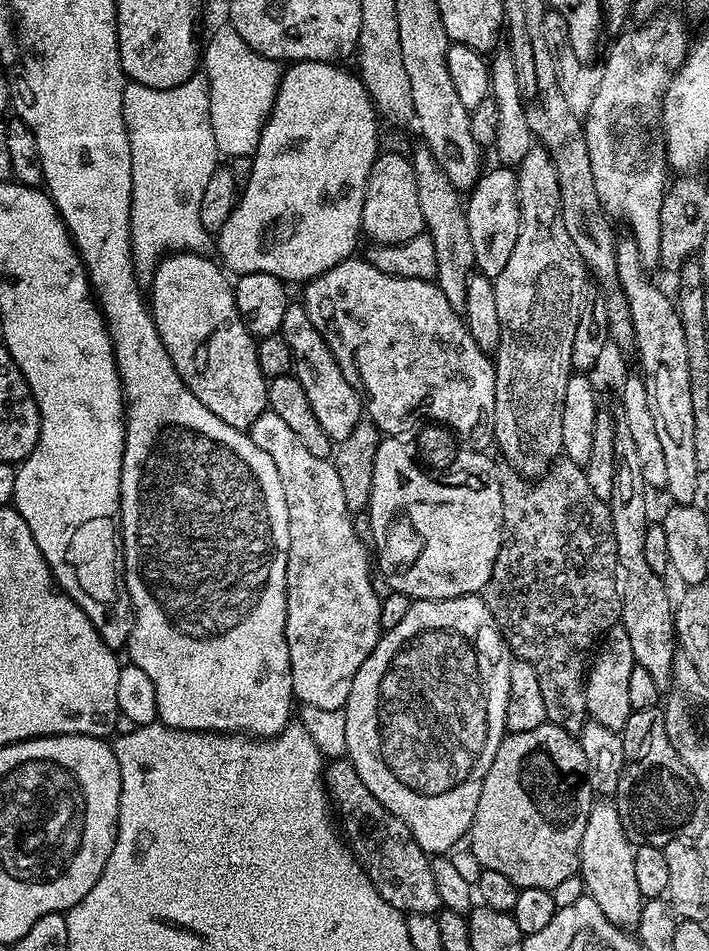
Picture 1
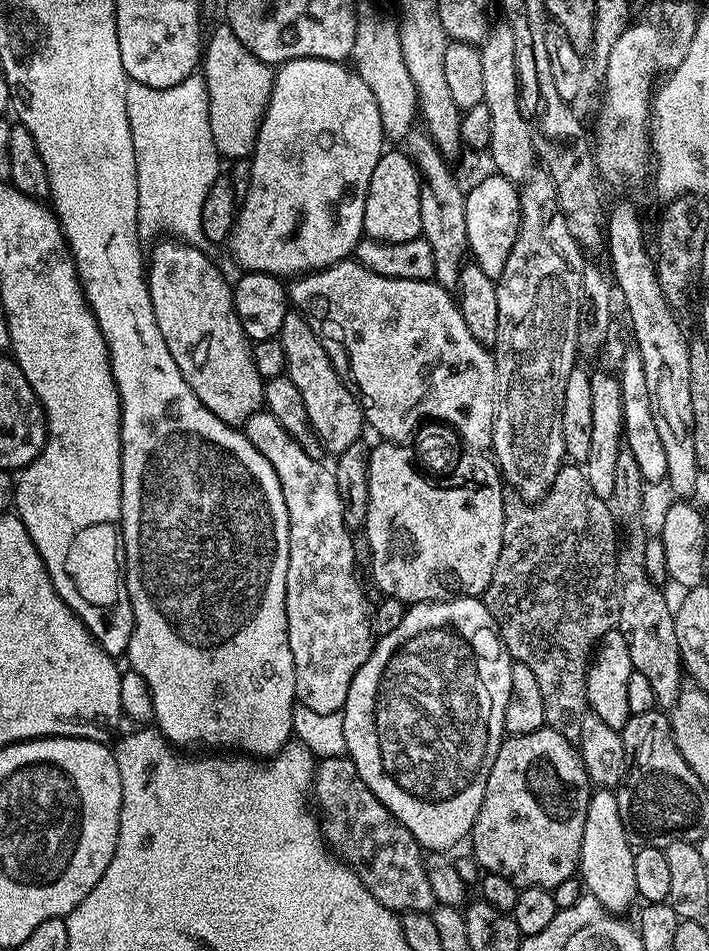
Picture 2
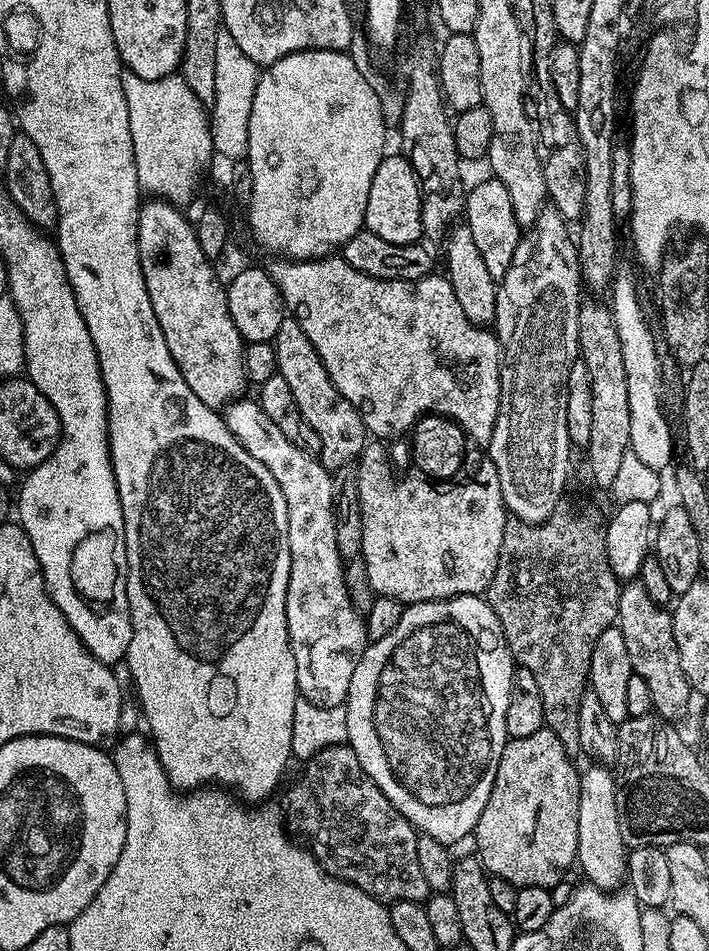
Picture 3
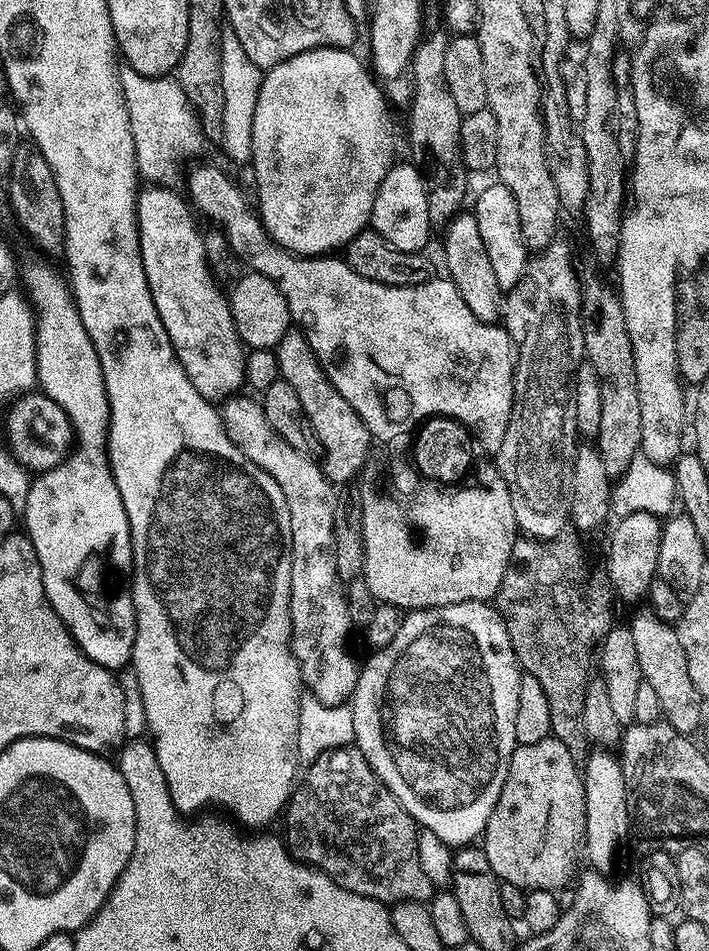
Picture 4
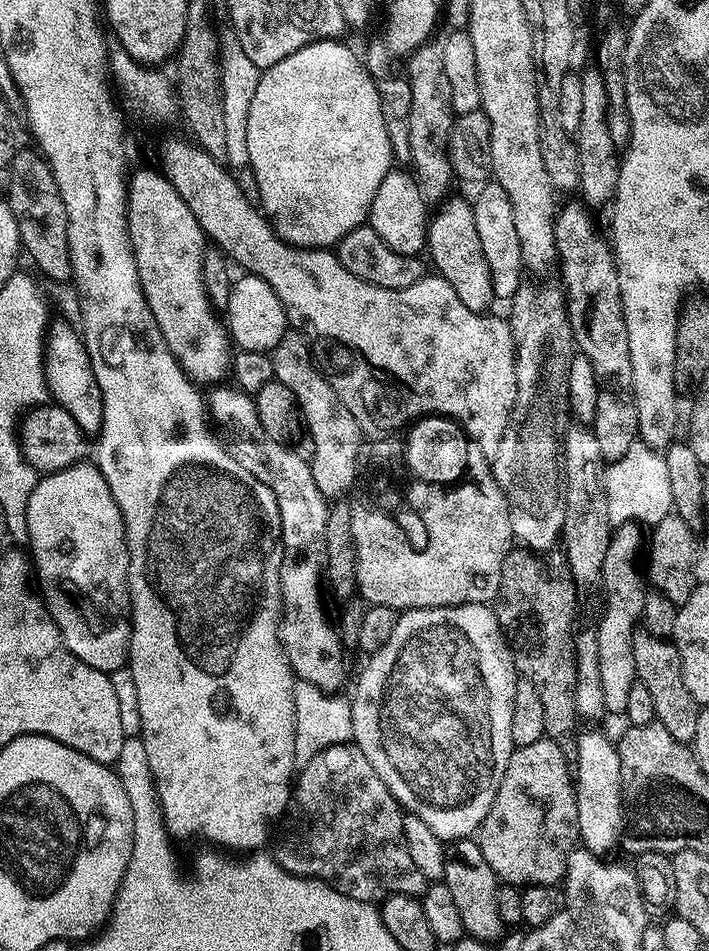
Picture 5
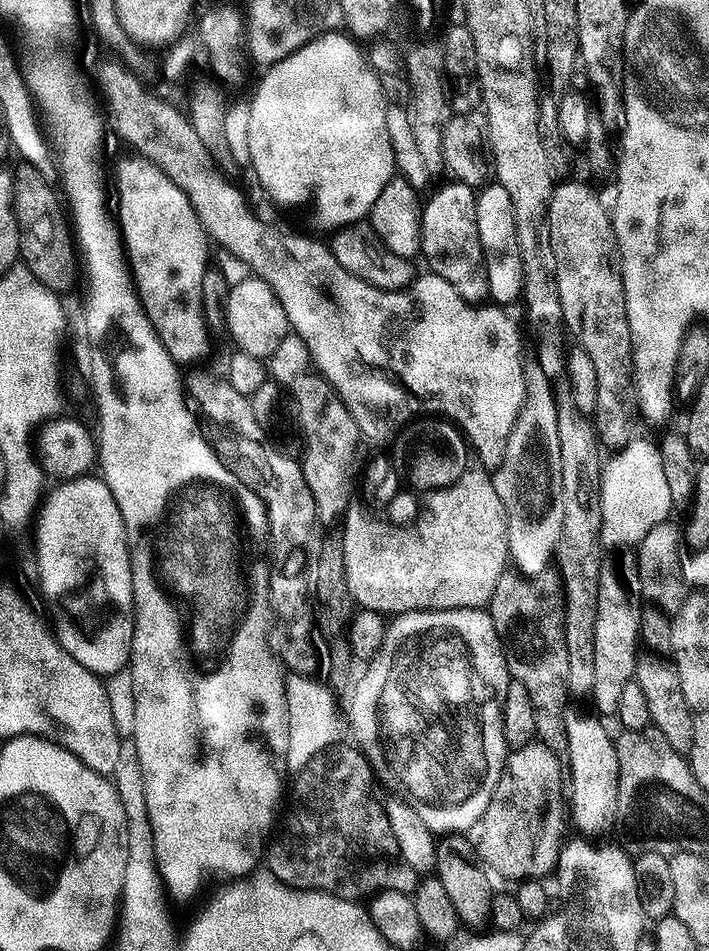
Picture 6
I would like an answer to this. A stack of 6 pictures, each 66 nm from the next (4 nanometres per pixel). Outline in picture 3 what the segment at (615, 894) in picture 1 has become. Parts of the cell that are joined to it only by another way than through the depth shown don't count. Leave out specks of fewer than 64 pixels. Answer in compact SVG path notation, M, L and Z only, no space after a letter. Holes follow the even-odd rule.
M592 766L580 778L580 851L578 853L578 868L585 872L589 883L605 890L616 890L621 887L622 878L628 875L628 852L624 829L622 827L622 796L618 784L612 781L611 767Z

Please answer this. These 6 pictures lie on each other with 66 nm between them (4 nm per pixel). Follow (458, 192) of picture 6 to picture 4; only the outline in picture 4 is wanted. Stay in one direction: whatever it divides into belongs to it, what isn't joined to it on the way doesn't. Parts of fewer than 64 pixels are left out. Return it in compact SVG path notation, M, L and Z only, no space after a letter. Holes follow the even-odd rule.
M460 210L447 221L448 229L444 232L444 268L447 279L462 294L462 302L470 306L474 318L487 324L497 323L502 316L502 293L498 286L498 278L494 278L494 270L490 267L490 254L486 254L486 246L482 246L482 233L478 230L478 222L471 211Z

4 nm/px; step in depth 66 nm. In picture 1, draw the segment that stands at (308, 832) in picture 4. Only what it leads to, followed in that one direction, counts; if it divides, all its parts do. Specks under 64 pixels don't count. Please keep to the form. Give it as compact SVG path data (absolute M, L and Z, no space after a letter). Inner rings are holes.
M347 758L333 759L324 770L324 786L339 831L378 894L382 894L390 906L405 914L439 913L442 905L429 853L422 851L407 826L394 814L390 814L390 810L386 810L386 806L382 806L382 802L378 802L370 790L366 790L366 782L358 778L358 770L354 770L352 761Z

